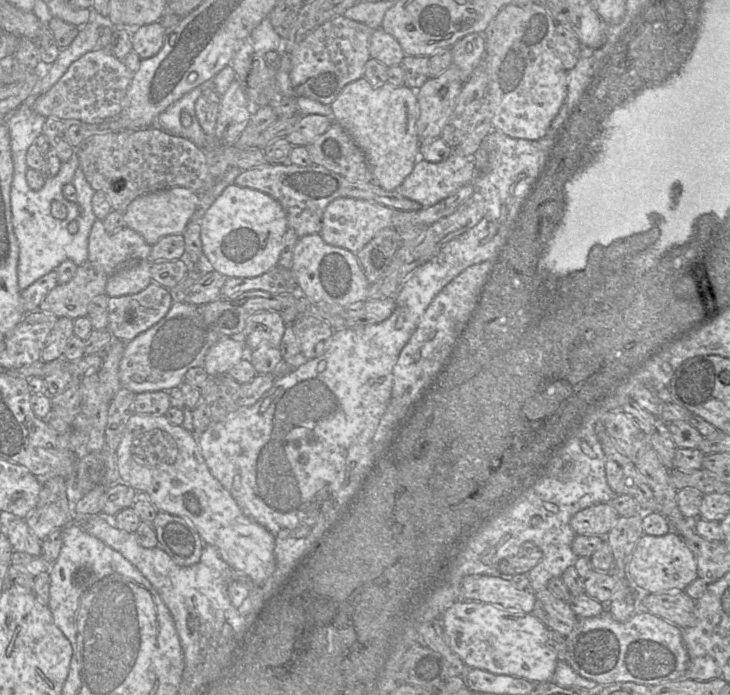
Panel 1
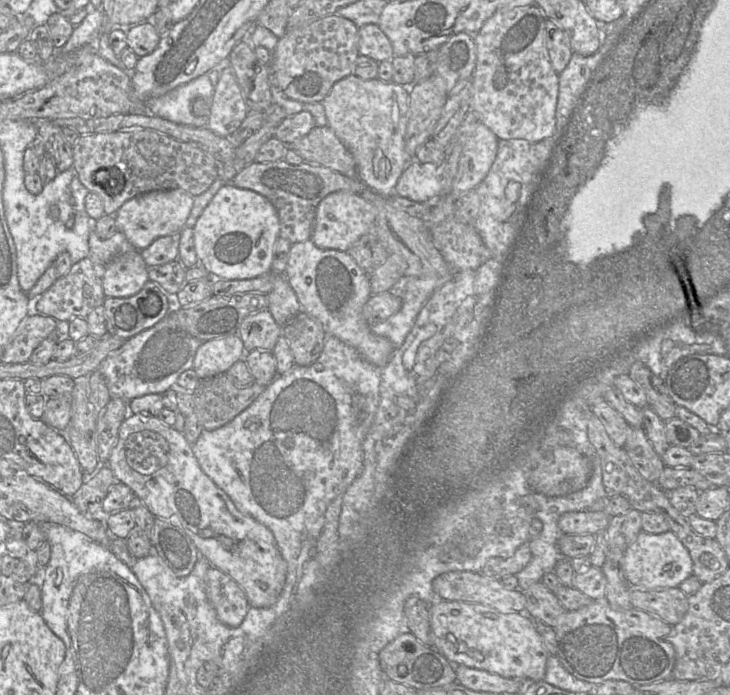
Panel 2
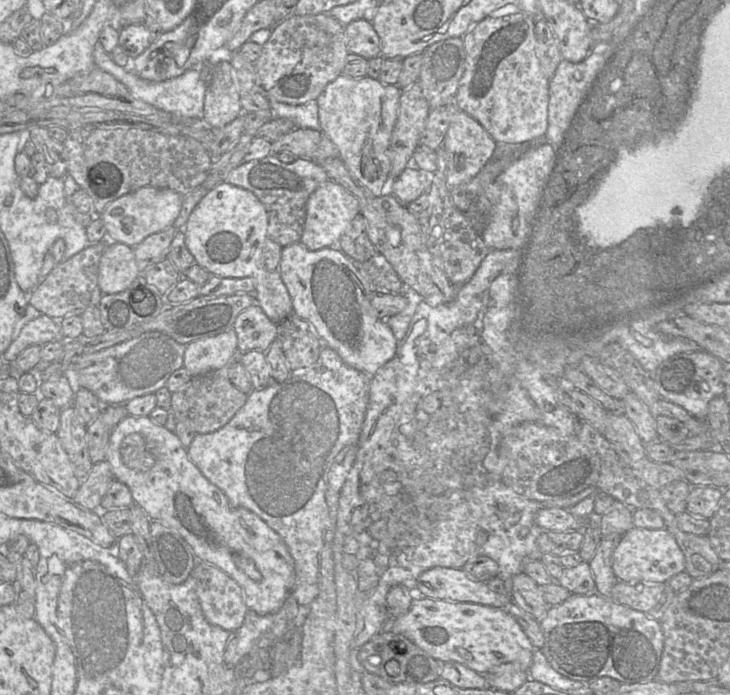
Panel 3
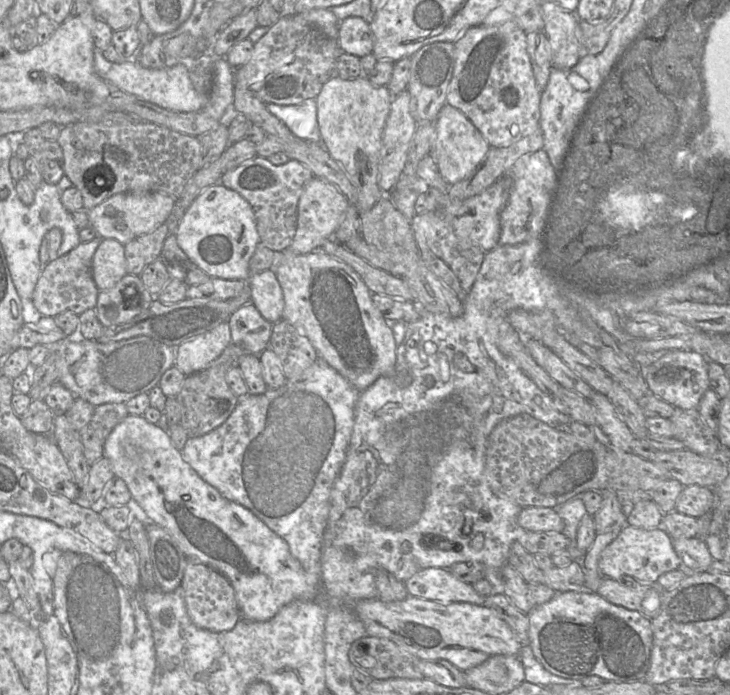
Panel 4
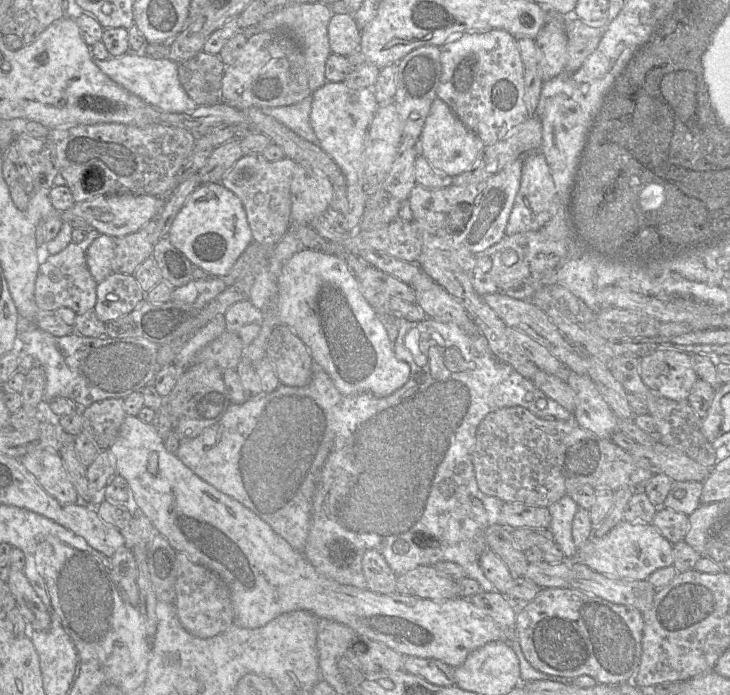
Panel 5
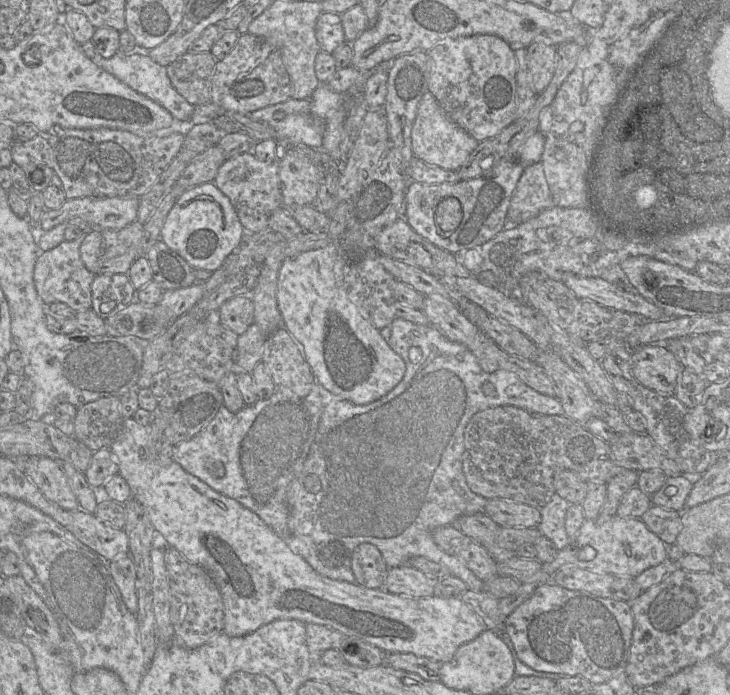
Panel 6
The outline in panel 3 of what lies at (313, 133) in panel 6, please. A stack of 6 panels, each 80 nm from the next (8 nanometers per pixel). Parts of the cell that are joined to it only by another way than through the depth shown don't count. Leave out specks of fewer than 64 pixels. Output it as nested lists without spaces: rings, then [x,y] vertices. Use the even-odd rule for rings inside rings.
[[[269,97],[269,101],[274,117],[289,119],[296,128],[322,131],[316,100],[308,101],[302,105],[289,105],[279,102],[273,97]]]

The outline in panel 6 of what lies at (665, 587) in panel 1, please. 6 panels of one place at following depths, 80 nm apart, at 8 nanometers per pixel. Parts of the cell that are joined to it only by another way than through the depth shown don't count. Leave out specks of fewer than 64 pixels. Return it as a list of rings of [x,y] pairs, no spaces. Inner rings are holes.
[[[614,516],[604,524],[586,519],[576,539],[562,550],[549,563],[542,563],[542,571],[552,576],[563,566],[576,566],[598,574],[612,574],[620,577],[635,578],[645,570],[665,562],[668,559],[667,544],[651,532],[641,519]],[[586,546],[592,547],[596,556],[592,560],[583,560],[581,555]]]

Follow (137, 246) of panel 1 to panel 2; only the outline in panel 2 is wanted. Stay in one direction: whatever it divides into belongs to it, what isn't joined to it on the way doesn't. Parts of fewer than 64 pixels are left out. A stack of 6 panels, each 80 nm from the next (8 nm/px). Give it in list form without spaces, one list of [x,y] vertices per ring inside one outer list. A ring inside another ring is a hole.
[[[94,229],[89,234],[89,255],[94,262],[106,265],[113,258],[129,251],[137,250],[121,232],[117,231],[107,239],[98,237]]]

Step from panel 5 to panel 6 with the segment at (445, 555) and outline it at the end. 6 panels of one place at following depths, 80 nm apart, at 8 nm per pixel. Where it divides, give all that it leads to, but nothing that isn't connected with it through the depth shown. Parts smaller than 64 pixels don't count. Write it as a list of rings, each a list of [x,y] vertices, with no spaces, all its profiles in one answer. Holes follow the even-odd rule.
[[[396,317],[391,324],[391,330],[389,346],[404,360],[406,371],[400,383],[390,392],[374,402],[358,405],[342,398],[341,396],[330,393],[324,387],[321,387],[320,396],[324,408],[318,426],[317,439],[312,444],[310,452],[304,461],[300,472],[293,479],[288,488],[286,494],[286,501],[289,508],[288,531],[287,537],[282,539],[295,554],[301,556],[317,573],[332,580],[356,584],[357,582],[351,566],[353,551],[362,543],[371,543],[379,549],[389,569],[407,564],[410,559],[421,556],[446,566],[450,570],[451,576],[460,578],[467,585],[469,590],[473,592],[481,592],[484,590],[484,581],[478,578],[457,557],[449,555],[441,550],[431,536],[434,529],[440,526],[453,525],[461,516],[479,512],[485,513],[484,509],[487,499],[470,490],[463,472],[462,457],[464,452],[465,428],[470,419],[477,412],[497,406],[511,405],[521,408],[531,414],[547,416],[564,415],[563,407],[558,399],[544,395],[532,389],[521,381],[513,372],[507,370],[498,370],[492,373],[484,372],[478,364],[475,356],[467,347],[449,340],[438,329],[430,324],[423,326]]]

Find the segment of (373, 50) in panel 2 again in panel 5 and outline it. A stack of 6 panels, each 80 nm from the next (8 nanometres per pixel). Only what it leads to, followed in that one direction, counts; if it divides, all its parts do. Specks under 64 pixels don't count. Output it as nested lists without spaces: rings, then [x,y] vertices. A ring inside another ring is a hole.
[[[334,13],[328,25],[332,53],[347,56],[360,49],[362,30],[353,15]]]

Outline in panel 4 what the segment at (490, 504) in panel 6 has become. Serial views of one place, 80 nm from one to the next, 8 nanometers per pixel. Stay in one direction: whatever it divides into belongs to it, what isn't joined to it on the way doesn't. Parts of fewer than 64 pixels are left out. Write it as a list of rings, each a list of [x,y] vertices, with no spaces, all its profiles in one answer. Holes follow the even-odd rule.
[[[523,507],[518,516],[518,524],[533,532],[562,532],[565,524],[554,508]]]

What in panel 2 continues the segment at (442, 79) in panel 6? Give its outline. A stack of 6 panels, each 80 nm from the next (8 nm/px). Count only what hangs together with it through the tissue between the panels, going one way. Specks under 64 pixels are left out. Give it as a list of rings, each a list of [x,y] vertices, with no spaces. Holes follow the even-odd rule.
[[[539,5],[502,7],[484,21],[477,33],[471,35],[477,50],[476,65],[470,79],[471,110],[498,139],[538,142],[554,134],[559,85],[558,74],[552,67],[545,44],[546,19]]]

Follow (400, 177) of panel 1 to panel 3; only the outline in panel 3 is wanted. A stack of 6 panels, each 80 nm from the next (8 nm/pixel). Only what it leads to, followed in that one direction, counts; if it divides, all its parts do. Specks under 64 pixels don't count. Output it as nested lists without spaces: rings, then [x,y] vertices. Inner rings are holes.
[[[340,75],[327,84],[316,99],[322,132],[337,146],[339,158],[348,171],[374,197],[382,196],[385,185],[389,186],[393,182],[387,150],[398,118],[401,93],[402,89],[397,85],[383,84],[369,76],[353,78]]]

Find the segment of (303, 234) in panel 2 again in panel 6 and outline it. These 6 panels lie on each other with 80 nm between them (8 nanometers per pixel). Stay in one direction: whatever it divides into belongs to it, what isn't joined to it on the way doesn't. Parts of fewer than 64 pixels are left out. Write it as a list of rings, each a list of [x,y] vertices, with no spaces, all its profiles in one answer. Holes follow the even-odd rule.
[[[252,153],[235,155],[220,166],[213,182],[229,198],[245,233],[266,230],[271,213],[284,204],[277,159],[265,162]]]

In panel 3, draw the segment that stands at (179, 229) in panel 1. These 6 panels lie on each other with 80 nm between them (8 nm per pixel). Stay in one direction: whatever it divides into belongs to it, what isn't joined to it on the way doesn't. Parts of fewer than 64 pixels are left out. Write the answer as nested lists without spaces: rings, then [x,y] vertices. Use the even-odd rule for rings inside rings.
[[[142,187],[108,203],[104,210],[95,216],[101,217],[107,231],[107,238],[110,241],[116,241],[129,247],[135,247],[149,235],[173,226],[180,213],[182,200],[183,196],[174,190]]]

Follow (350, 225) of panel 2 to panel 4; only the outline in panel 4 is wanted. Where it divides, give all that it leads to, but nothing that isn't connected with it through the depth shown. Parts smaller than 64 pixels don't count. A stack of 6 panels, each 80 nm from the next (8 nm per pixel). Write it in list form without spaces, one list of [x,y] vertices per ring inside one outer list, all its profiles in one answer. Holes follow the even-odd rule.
[[[313,177],[303,190],[298,203],[297,229],[289,250],[306,254],[318,250],[327,239],[333,239],[350,206],[347,197],[331,182]]]

